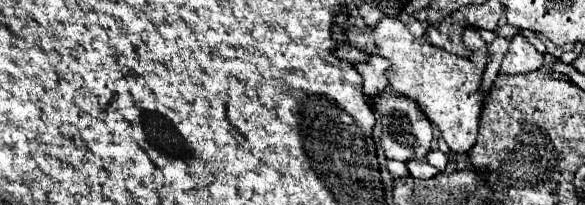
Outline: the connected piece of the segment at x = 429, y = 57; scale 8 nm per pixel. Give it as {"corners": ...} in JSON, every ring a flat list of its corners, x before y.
{"corners":[[384,17,376,31,360,31,356,27,346,31,348,41,370,55,380,55,388,59,394,71,388,73,388,81,398,95,406,95,418,101,428,119,438,127,442,139,450,147,452,153,462,155,468,153,476,143,478,123,480,123,480,107,484,101,484,93,480,89,482,75,486,71,486,41,482,41,476,29,464,31,464,43,472,51,468,57,450,55,444,49,432,47,424,37,414,37,400,19]]}

